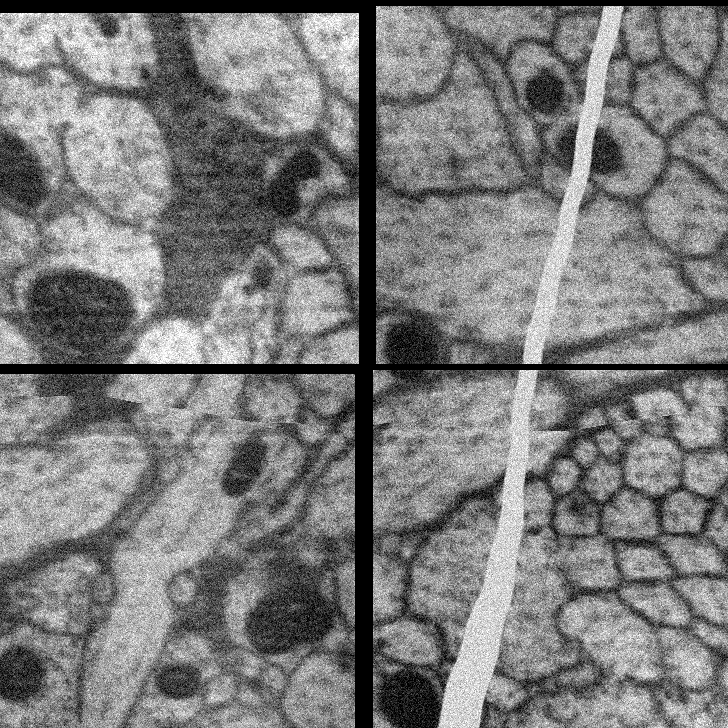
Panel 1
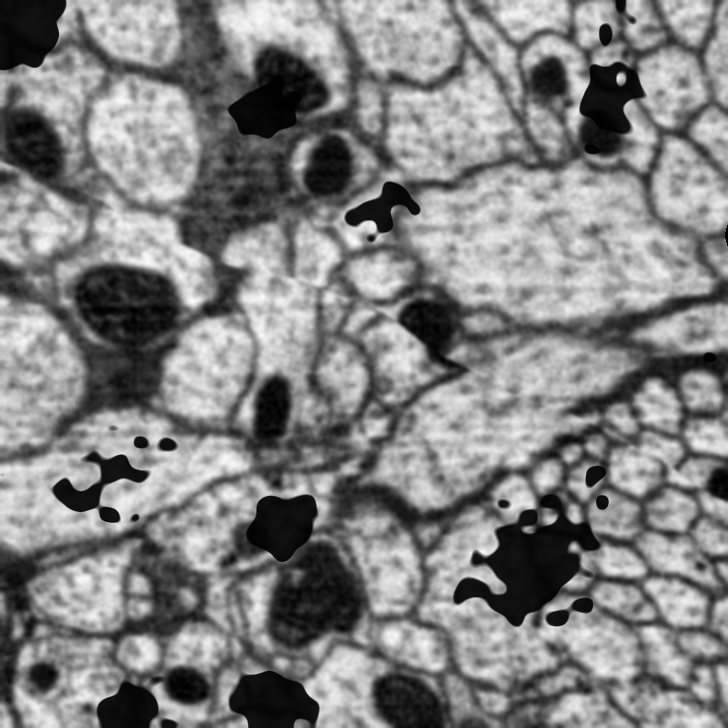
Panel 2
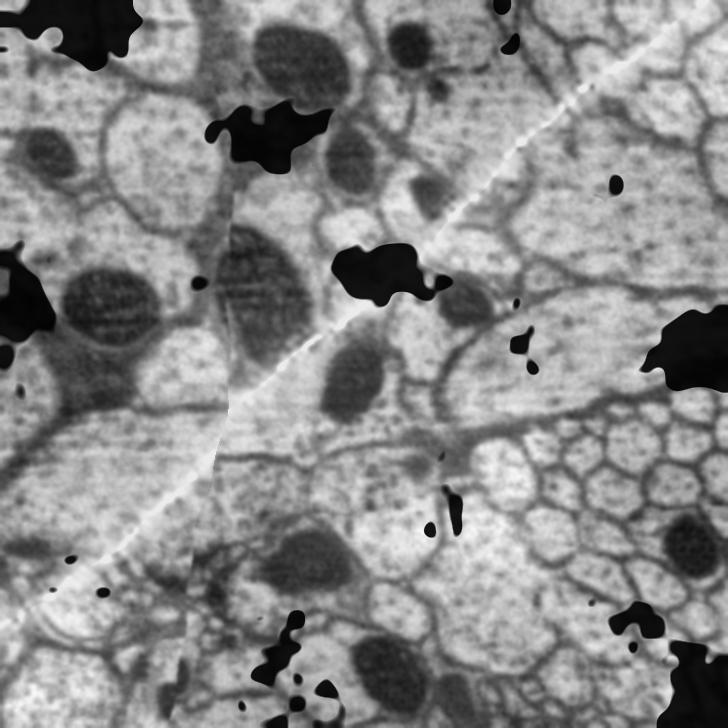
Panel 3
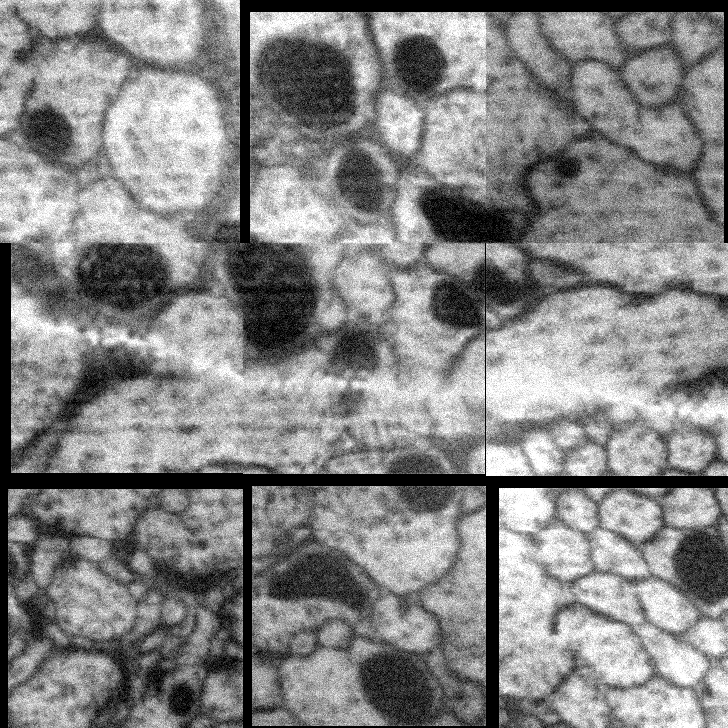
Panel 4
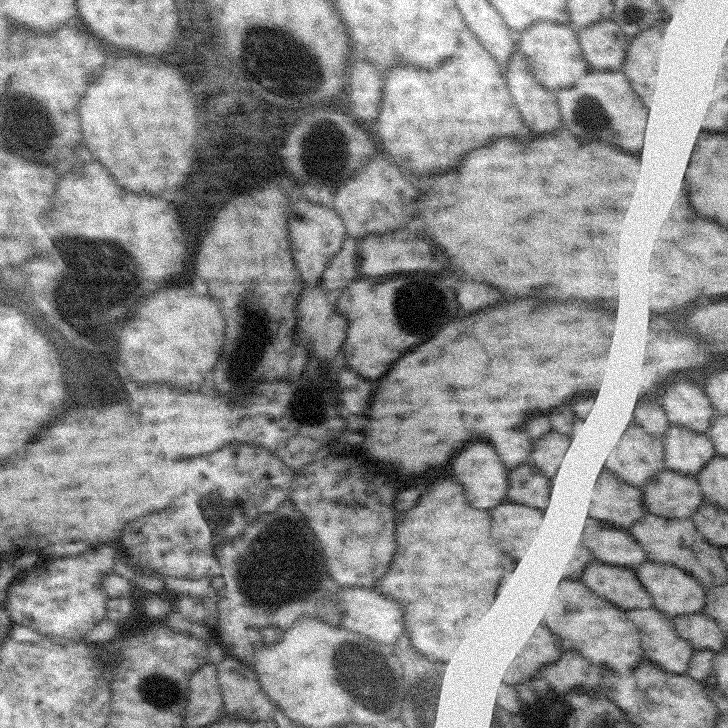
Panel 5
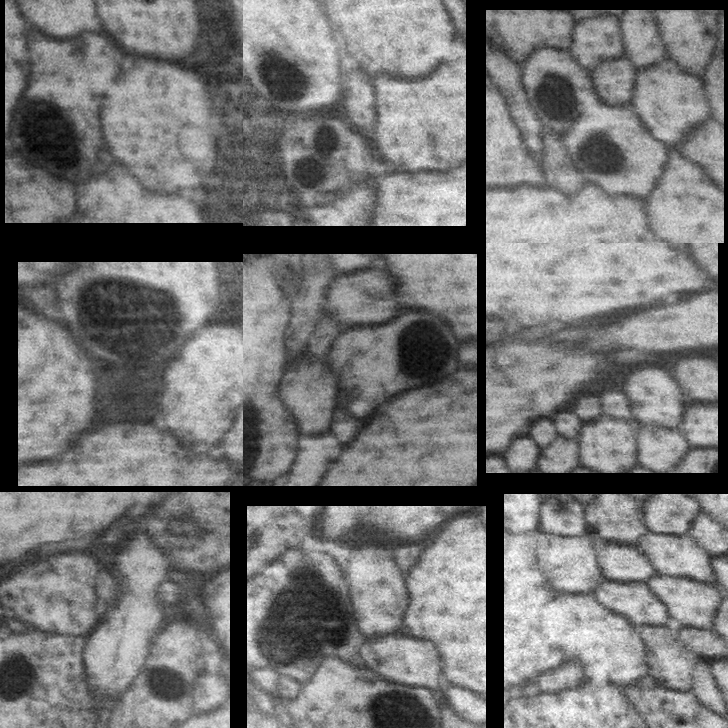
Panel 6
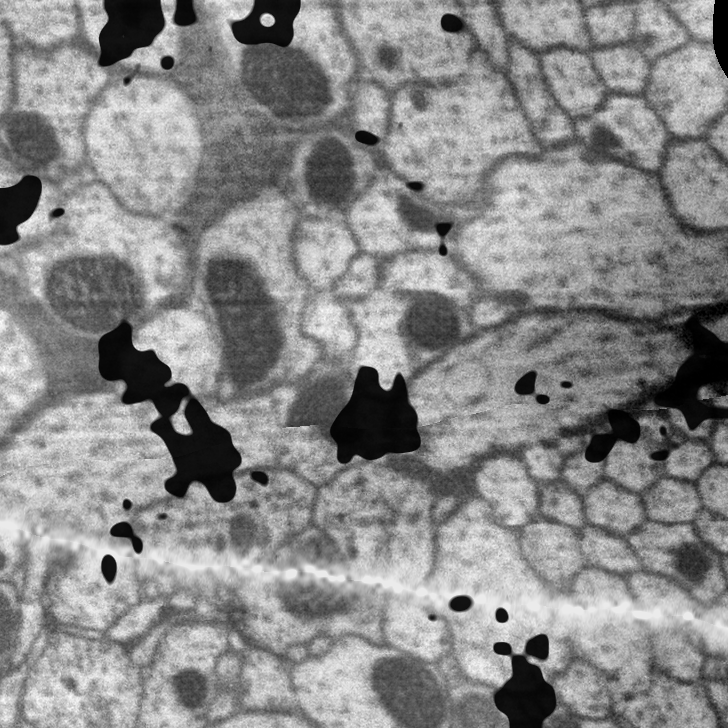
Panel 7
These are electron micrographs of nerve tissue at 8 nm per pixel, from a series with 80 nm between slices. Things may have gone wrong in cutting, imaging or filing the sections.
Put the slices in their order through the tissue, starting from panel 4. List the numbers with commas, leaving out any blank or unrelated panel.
4, 3, 7, 5, 2, 6, 1

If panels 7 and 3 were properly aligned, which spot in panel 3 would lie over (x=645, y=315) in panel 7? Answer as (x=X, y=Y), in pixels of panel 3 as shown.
(x=672, y=296)

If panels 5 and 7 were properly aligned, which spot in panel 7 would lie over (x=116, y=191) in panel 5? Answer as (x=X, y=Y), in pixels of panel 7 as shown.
(x=119, y=213)

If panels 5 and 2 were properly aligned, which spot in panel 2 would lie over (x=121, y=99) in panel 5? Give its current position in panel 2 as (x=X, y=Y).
(x=129, y=113)

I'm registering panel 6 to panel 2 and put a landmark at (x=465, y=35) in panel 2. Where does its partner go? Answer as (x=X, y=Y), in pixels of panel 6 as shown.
(x=459, y=24)

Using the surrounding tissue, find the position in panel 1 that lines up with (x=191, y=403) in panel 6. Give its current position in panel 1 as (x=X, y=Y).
(x=137, y=391)

